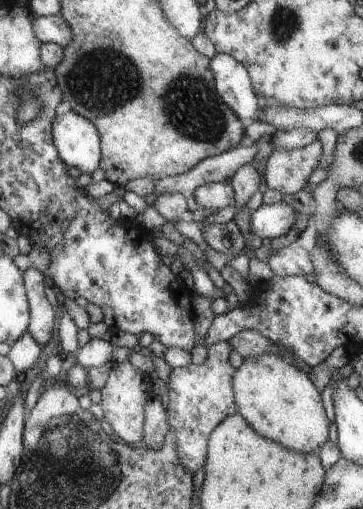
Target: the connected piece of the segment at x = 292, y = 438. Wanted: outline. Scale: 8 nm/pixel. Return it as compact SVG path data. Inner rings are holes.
M254 355L244 358L234 377L236 407L249 426L262 437L276 441L293 452L309 453L319 450L331 433L319 390L313 386L305 371L289 364L282 356Z

